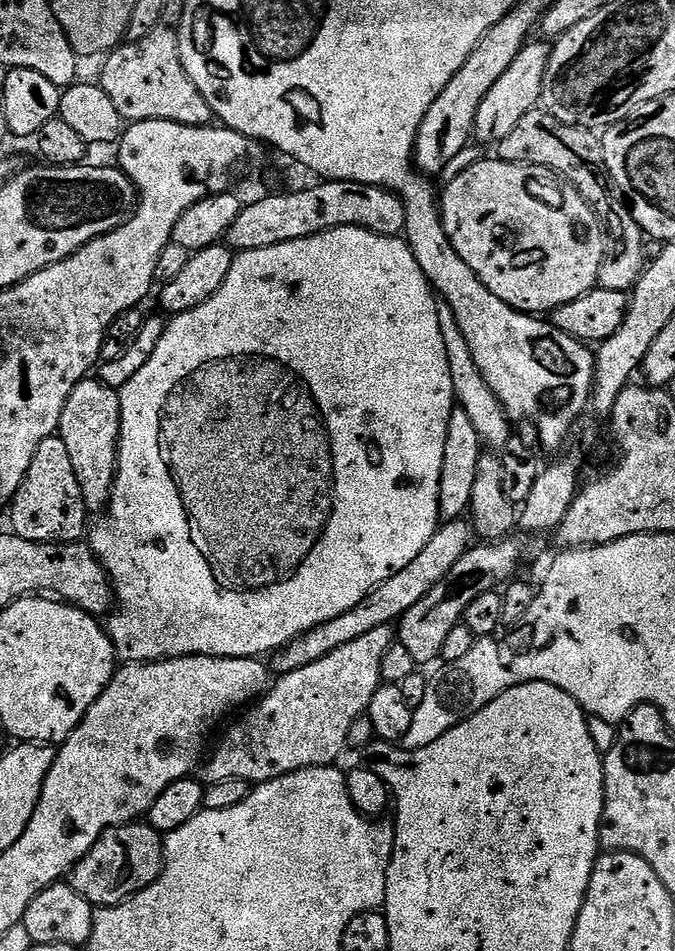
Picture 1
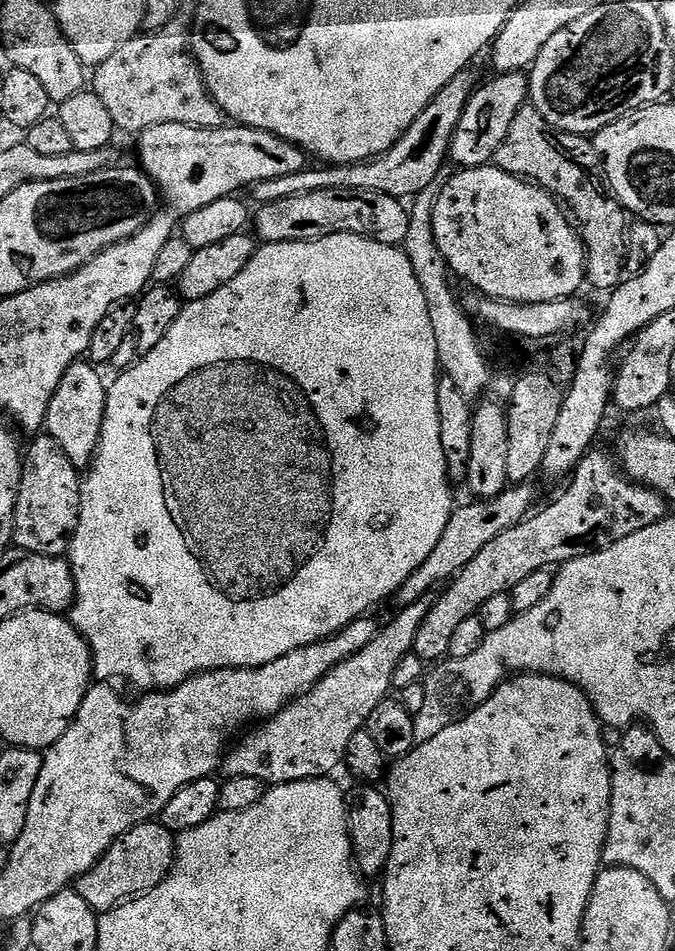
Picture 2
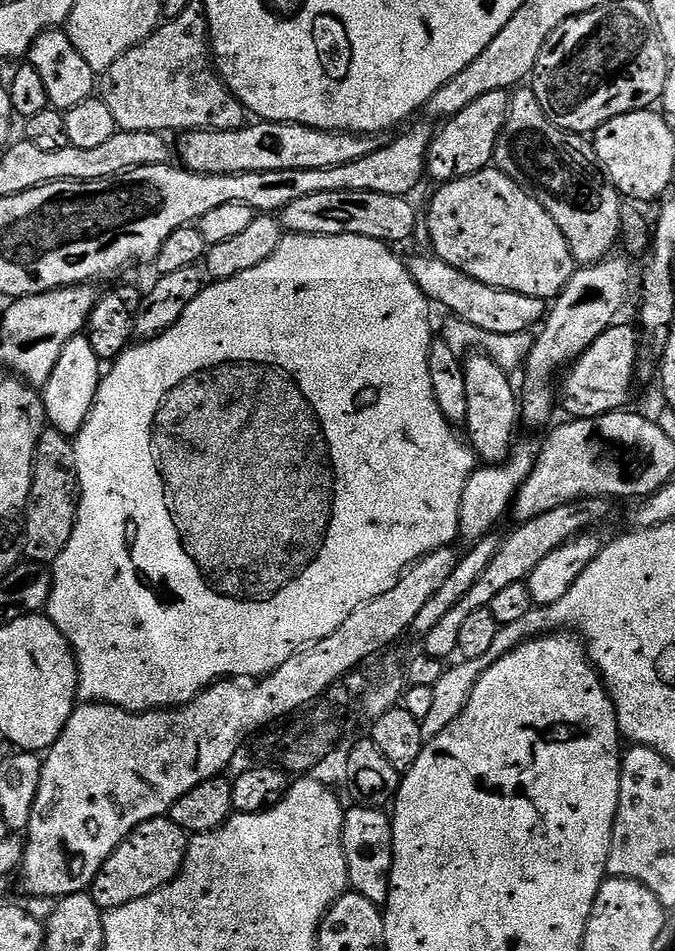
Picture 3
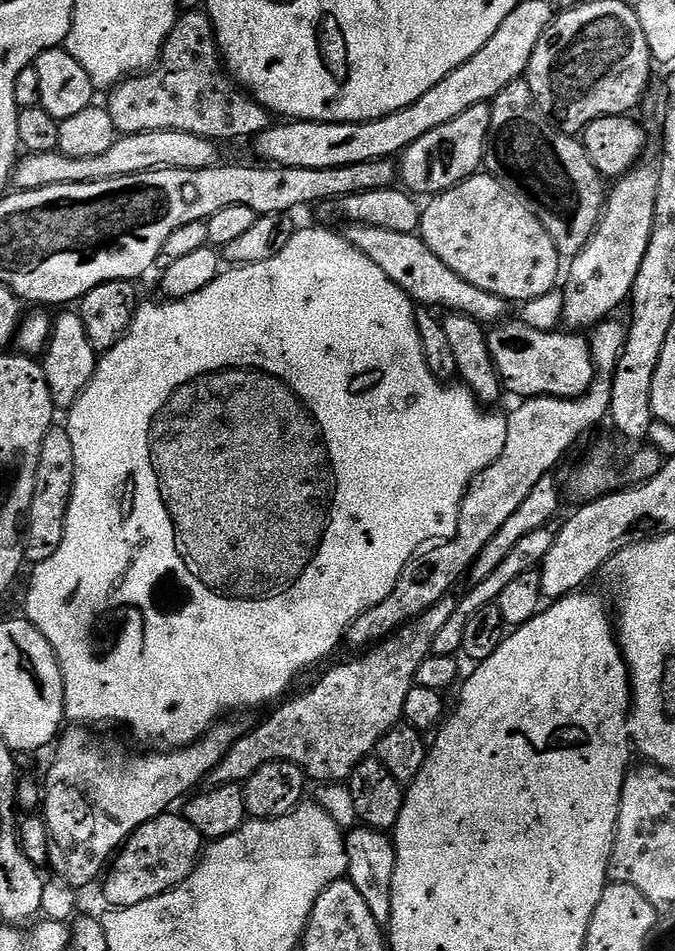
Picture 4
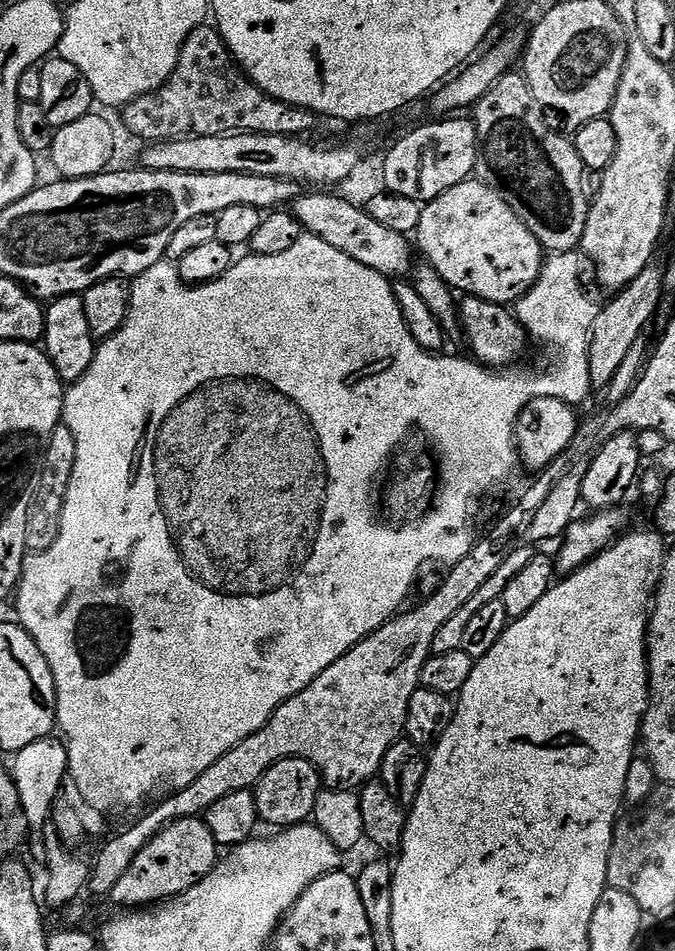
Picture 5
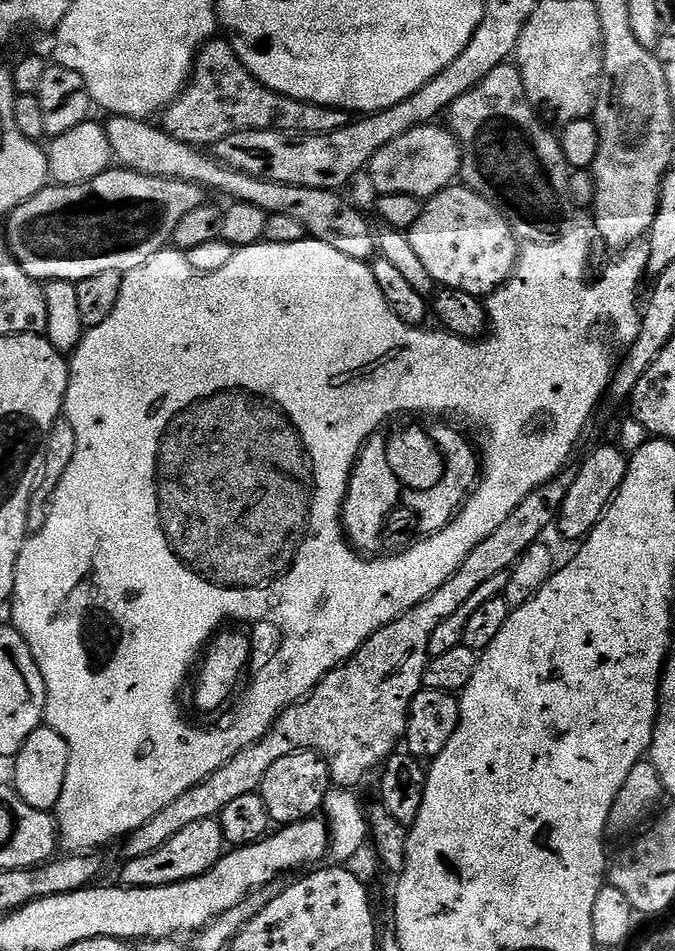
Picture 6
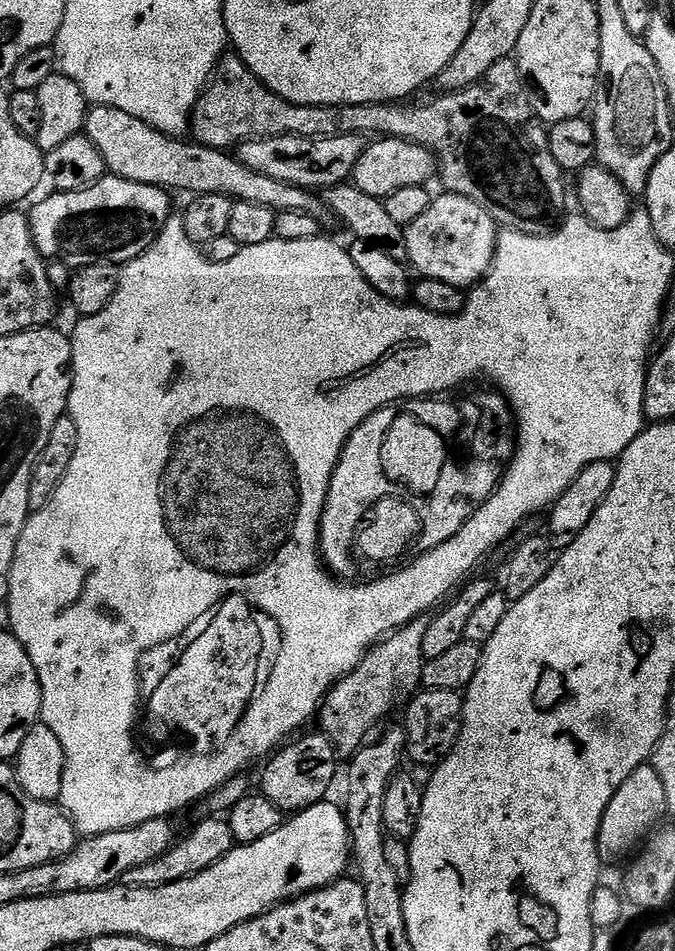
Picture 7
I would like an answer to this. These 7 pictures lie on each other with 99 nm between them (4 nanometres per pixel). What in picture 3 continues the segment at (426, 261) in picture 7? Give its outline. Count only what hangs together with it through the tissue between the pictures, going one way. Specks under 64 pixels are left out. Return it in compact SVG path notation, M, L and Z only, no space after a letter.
M489 166L483 168L481 172L475 172L469 176L463 176L457 180L449 180L441 183L440 188L432 196L432 205L428 208L426 221L429 230L429 241L431 251L440 259L447 262L450 266L454 266L458 270L462 270L462 274L470 274L470 278L478 278L478 282L482 282L486 286L494 286L502 290L514 290L518 294L530 294L530 298L538 298L539 300L548 302L559 296L560 292L570 282L573 272L576 271L578 265L572 259L572 251L566 242L566 238L562 234L562 230L558 230L558 226L554 226L554 218L550 218L550 214L546 214L546 210L540 203L529 194L522 186L518 186L509 176L502 174L499 168Z

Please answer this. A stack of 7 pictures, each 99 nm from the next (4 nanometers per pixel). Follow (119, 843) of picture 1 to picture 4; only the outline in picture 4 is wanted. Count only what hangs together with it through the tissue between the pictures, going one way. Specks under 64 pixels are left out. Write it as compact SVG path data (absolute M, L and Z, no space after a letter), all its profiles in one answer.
M169 810L163 816L138 826L138 830L134 830L115 853L103 877L104 900L109 909L138 906L138 902L158 898L158 894L166 894L196 869L206 841L183 814L176 813L175 816L174 813Z

